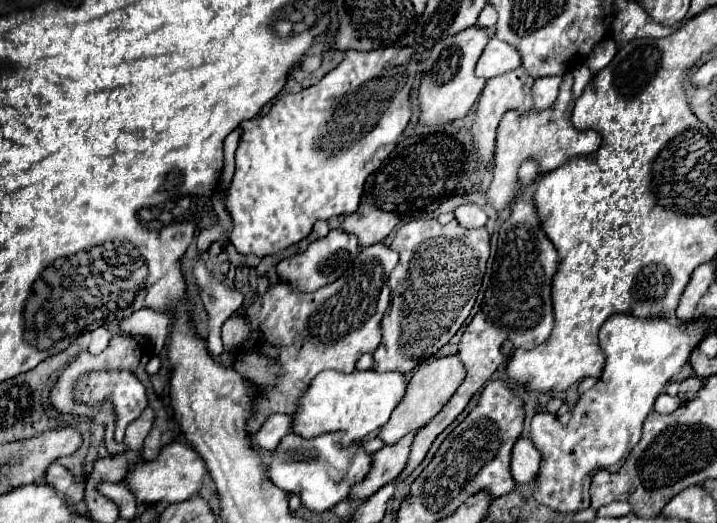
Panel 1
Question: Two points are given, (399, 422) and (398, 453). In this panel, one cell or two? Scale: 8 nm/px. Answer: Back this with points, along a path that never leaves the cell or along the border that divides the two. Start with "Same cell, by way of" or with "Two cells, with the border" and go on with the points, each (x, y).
Two cells, with the border (385, 444), (391, 445), (397, 443), (402, 437), (405, 437), (408, 433), (411, 433), (415, 430), (419, 430)

